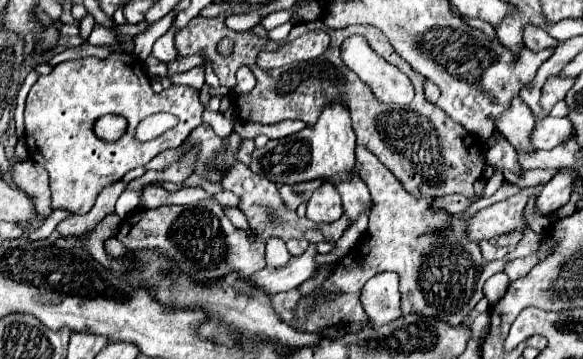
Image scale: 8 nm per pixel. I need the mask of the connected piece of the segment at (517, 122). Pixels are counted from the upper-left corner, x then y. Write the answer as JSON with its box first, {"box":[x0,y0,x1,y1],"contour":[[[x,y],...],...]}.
{"box":[496,100,536,154],"contour":[[[514,100],[510,110],[504,112],[502,116],[498,116],[496,126],[520,154],[534,152],[530,134],[536,126],[536,120],[534,120],[530,108],[522,100]]]}

